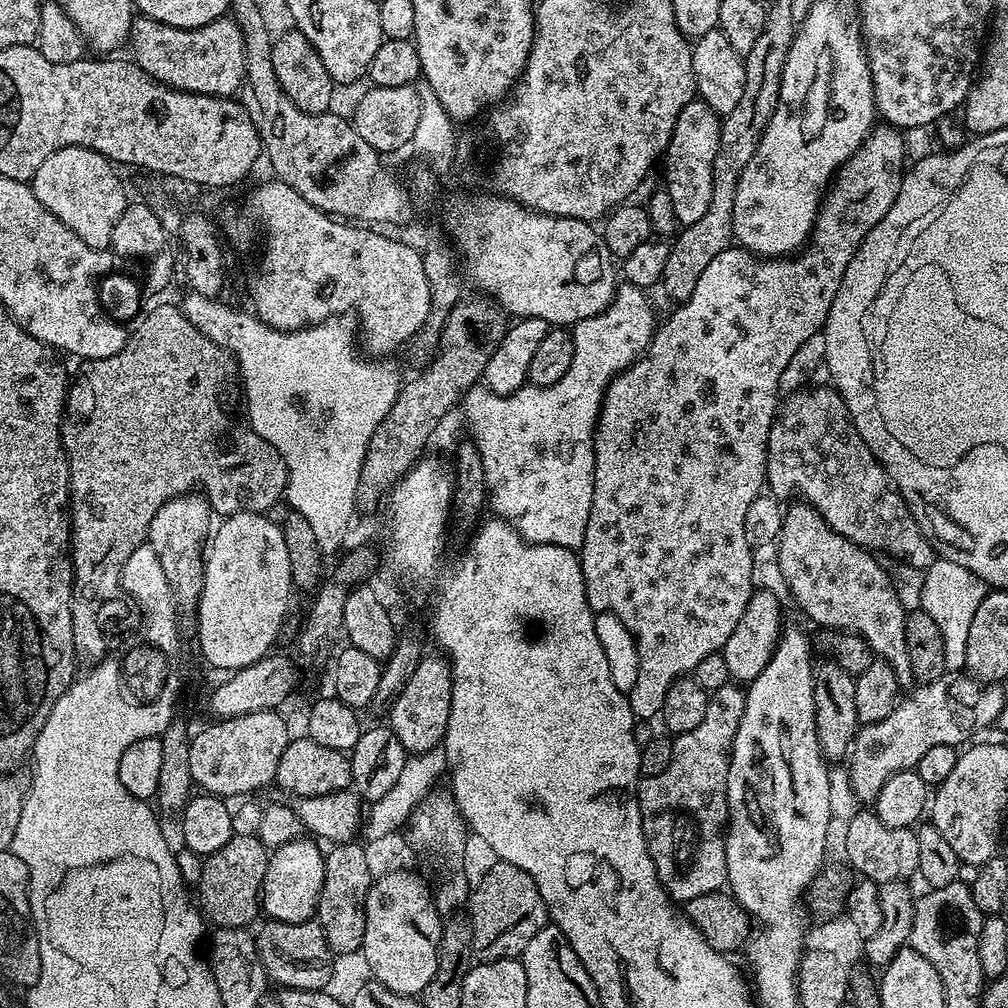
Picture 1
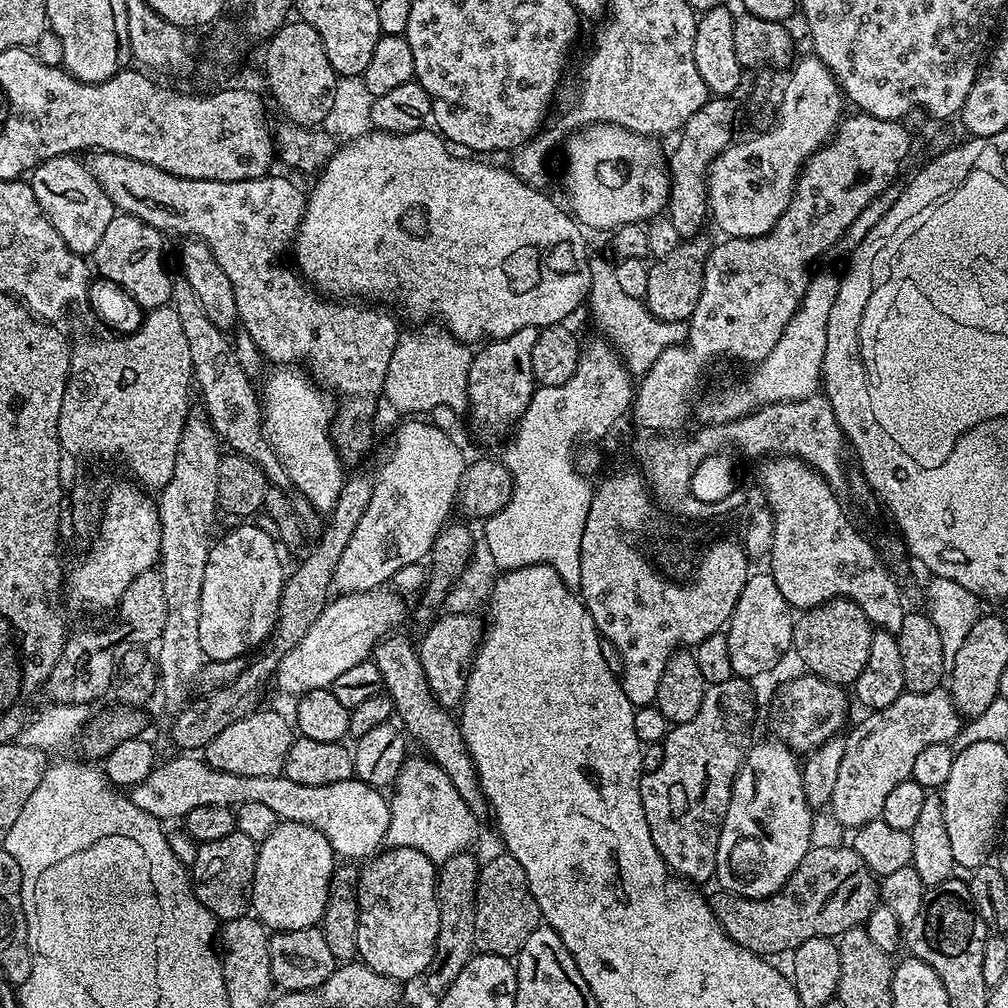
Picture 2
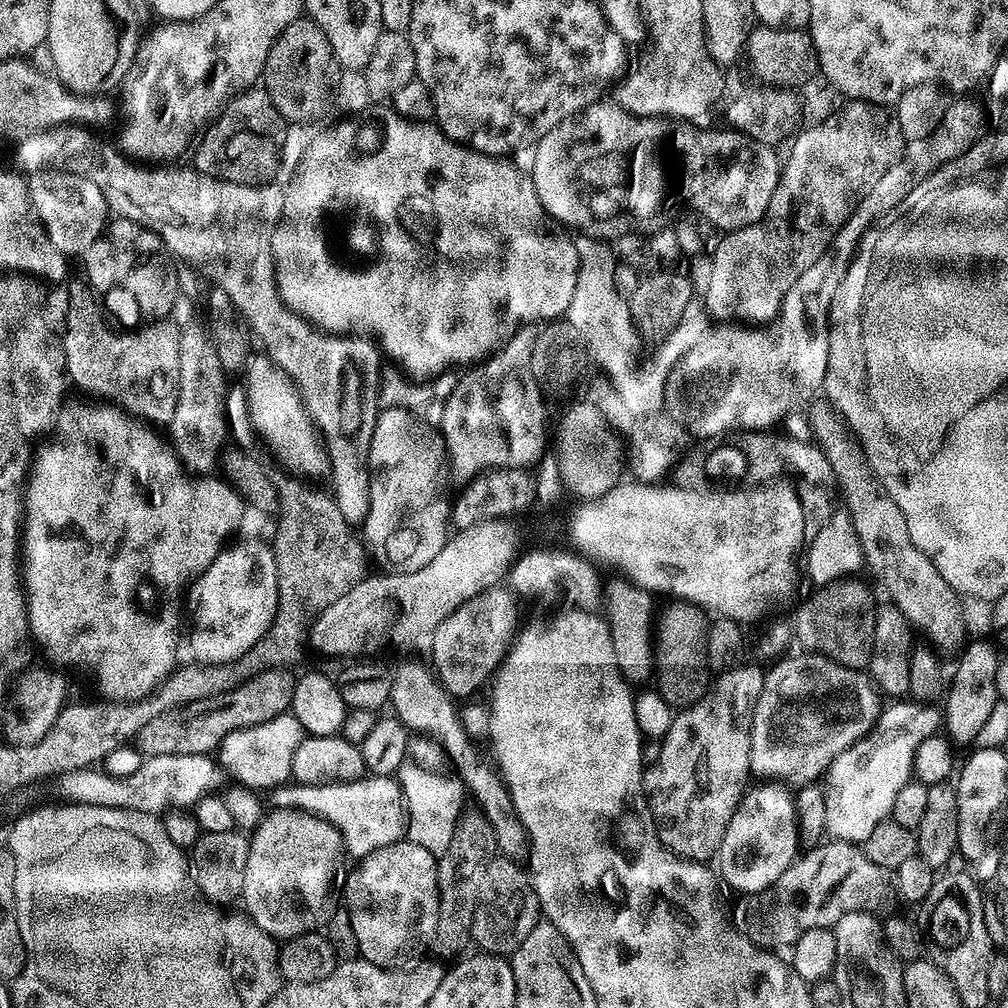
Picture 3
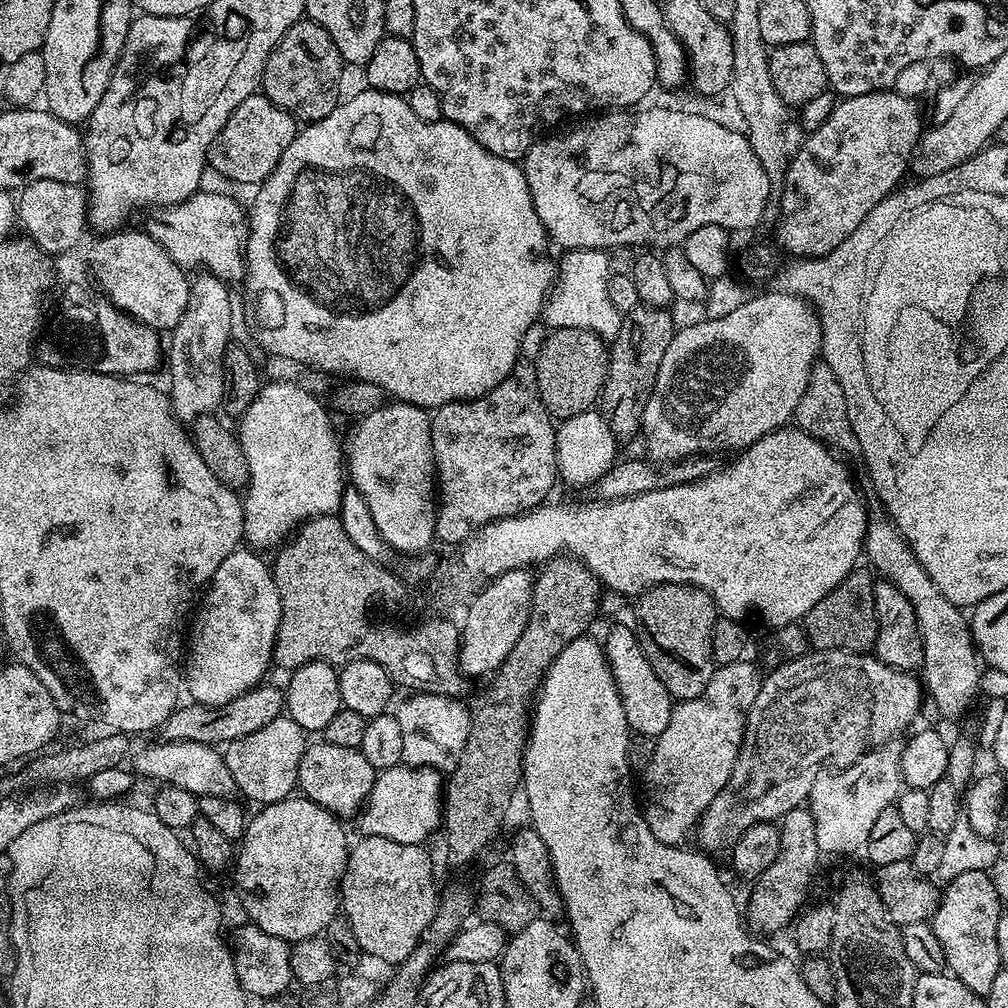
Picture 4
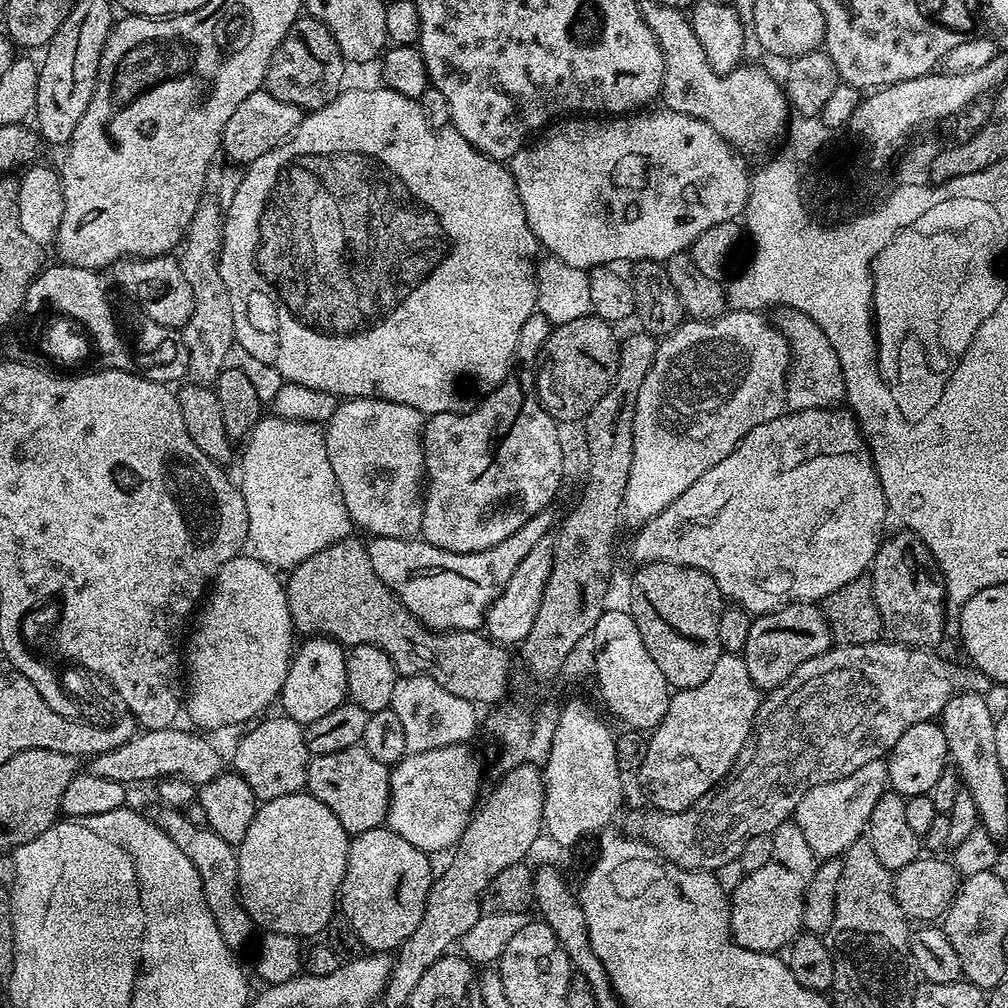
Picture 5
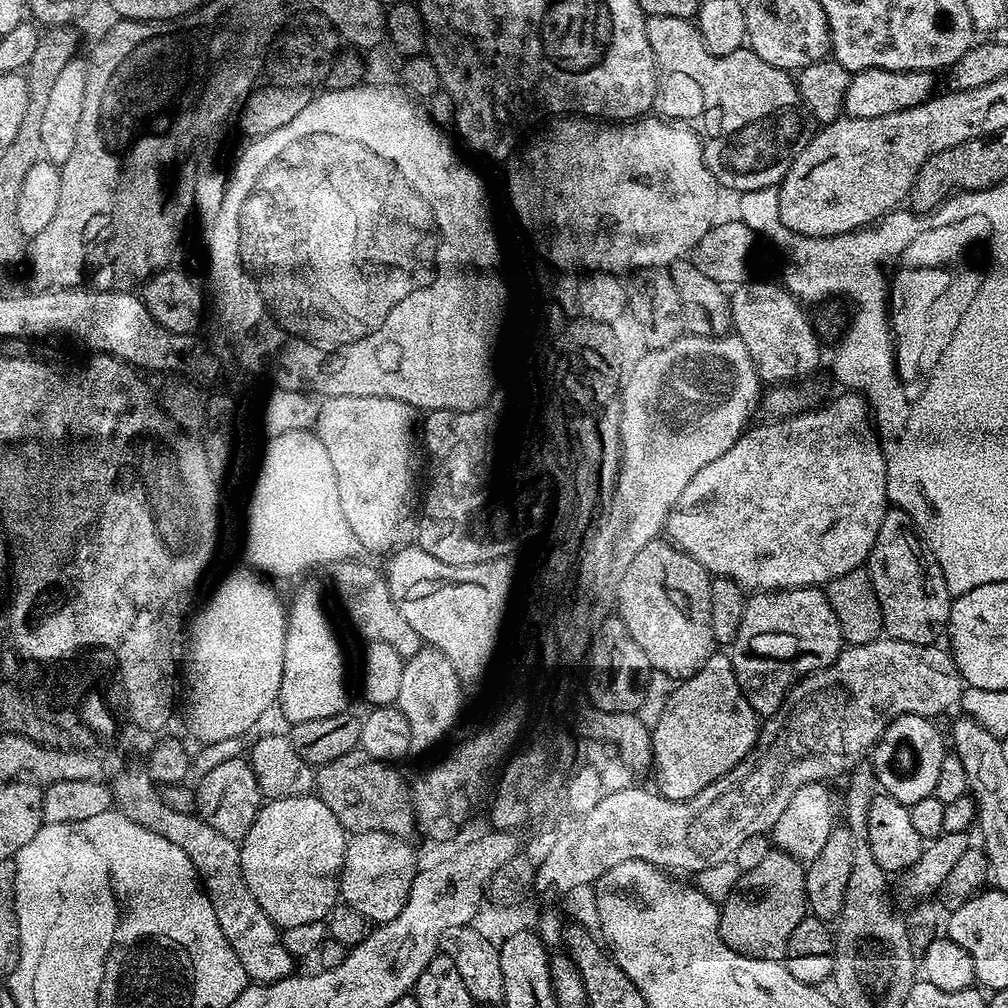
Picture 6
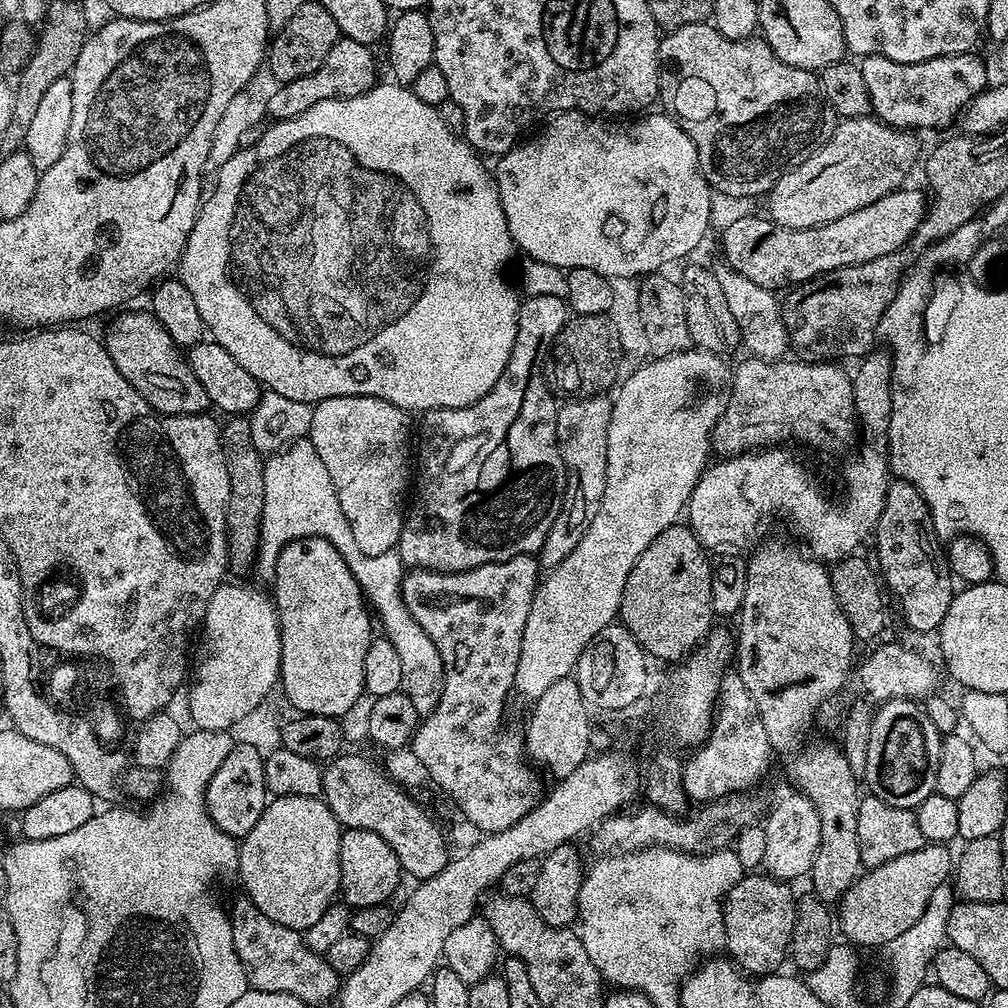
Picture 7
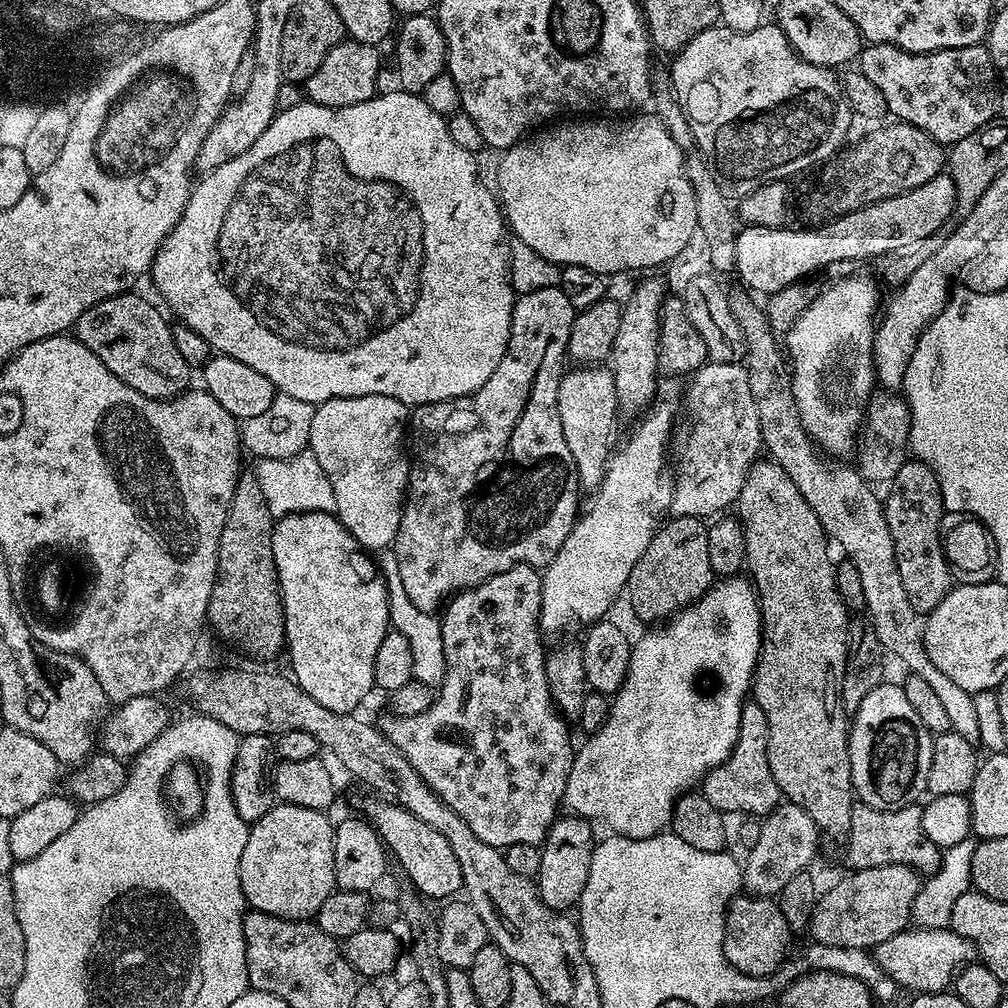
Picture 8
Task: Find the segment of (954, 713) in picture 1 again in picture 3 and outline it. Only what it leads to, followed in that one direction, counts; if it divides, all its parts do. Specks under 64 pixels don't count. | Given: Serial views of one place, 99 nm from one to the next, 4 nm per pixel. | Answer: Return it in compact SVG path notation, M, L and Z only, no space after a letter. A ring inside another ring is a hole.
M892 702L883 709L868 735L838 754L822 776L826 804L826 833L831 839L863 845L878 822L889 819L894 797L913 779L912 763L918 742L937 735L942 712L931 704Z

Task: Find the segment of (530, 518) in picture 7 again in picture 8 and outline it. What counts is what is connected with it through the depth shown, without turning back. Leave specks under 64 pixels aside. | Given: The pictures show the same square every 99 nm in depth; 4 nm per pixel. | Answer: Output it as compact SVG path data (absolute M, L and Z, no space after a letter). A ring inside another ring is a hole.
M558 286L517 295L516 305L512 308L508 349L502 362L498 362L498 370L494 370L494 374L490 374L490 378L486 378L486 382L482 382L482 386L478 386L478 390L468 396L422 404L411 409L412 453L408 491L396 541L392 543L390 551L394 558L398 558L398 578L402 578L402 586L418 610L435 613L457 592L478 586L494 578L494 574L502 574L519 564L528 564L537 570L547 568L558 550L562 550L562 542L566 542L570 530L576 524L581 511L582 489L574 457L562 434L562 418L558 418L558 386L560 377L566 371L564 360L568 356L570 330L577 311L570 298L566 298ZM508 384L510 392L512 388L528 388L528 394L522 402L528 408L514 434L516 456L498 456L492 464L488 464L460 502L460 482L466 482L466 478L458 480L458 474L462 474L462 468L466 468L468 440L474 438L476 426L486 426L490 402L496 402Z

